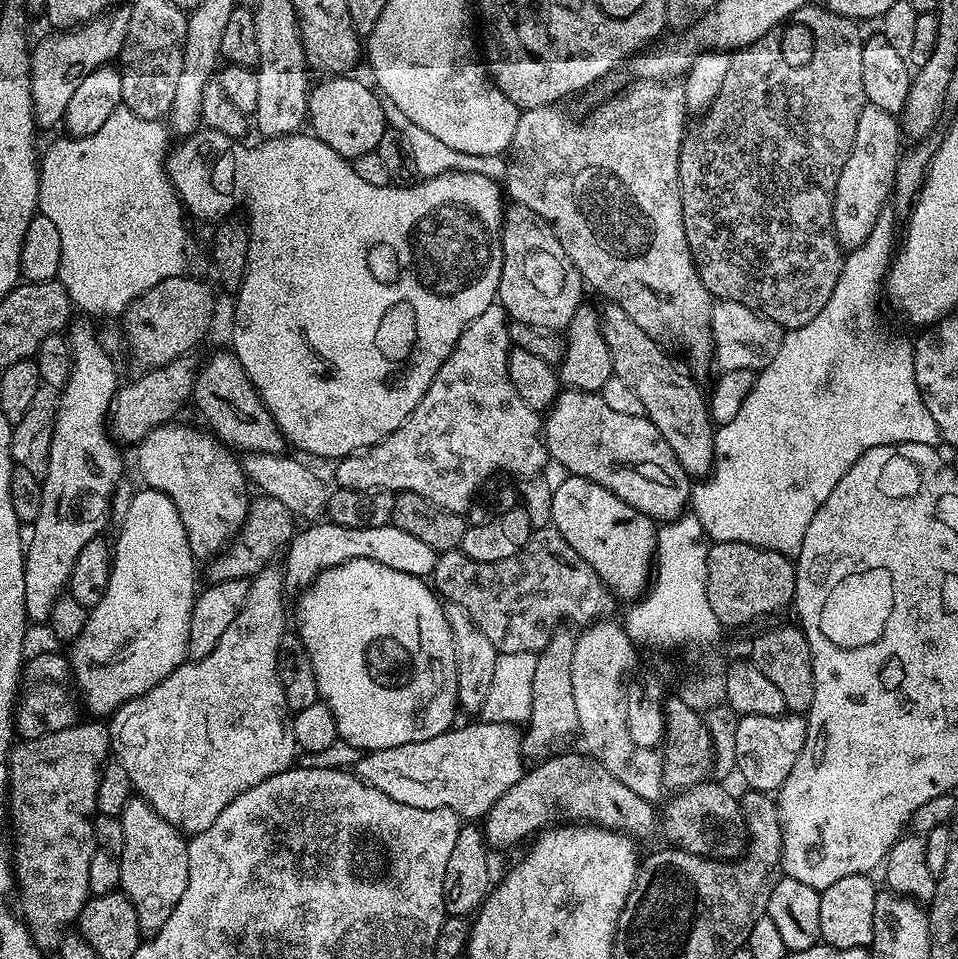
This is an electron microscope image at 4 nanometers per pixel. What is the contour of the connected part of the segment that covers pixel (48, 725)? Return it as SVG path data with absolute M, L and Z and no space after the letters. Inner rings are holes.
M40 652L29 659L22 669L22 691L16 702L14 732L20 740L42 738L58 730L66 730L81 719L78 689L72 679L72 666L67 655Z

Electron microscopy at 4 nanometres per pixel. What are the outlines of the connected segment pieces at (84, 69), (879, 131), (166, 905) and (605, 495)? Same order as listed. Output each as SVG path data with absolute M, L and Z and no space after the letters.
M113 6L107 12L92 20L85 20L79 28L56 30L53 36L44 36L35 41L31 49L30 86L37 125L41 129L52 128L61 123L66 114L66 106L78 90L78 82L86 74L94 74L103 64L112 64L119 57L126 42L126 30L130 26L130 7Z
M870 103L865 104L858 117L858 134L854 138L850 158L846 158L842 174L838 174L838 186L834 194L832 228L841 249L851 250L862 246L862 242L866 242L866 237L870 235L874 222L878 222L878 214L889 203L896 167L902 155L900 138L902 139L901 121L893 113L878 110L878 106Z
M143 798L128 800L119 819L125 843L119 854L119 891L134 906L141 933L151 934L160 929L166 918L170 918L174 906L178 906L178 898L182 898L182 890L186 890L190 874L188 840L185 833L166 822L166 818L159 816Z
M568 474L565 477L565 480L560 485L557 483L552 490L551 527L557 528L562 538L566 538L566 542L570 542L574 550L578 550L583 560L600 575L613 597L620 599L621 596L622 599L628 600L627 602L635 601L644 595L654 571L657 525L646 514L634 510L634 506L622 502L622 498L618 498L610 490L598 486L598 482L588 480L585 476Z

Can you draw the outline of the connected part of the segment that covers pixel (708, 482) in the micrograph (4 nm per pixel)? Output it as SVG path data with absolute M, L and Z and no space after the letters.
M912 350L898 352L896 366L894 368L890 366L890 374L888 374L888 366L886 366L886 374L884 374L886 378L884 378L882 390L874 390L874 392L868 392L868 394L866 392L862 394L862 388L860 386L856 390L854 376L848 374L846 370L830 370L830 375L826 380L826 386L821 386L819 390L814 390L814 384L812 384L812 380L814 380L812 376L814 374L810 374L810 376L806 376L806 378L802 378L798 382L796 376L794 376L794 380L774 378L774 368L768 364L765 368L759 369L758 375L753 379L750 394L746 394L742 406L738 406L738 414L734 414L734 418L730 418L730 422L719 425L715 429L716 437L714 438L714 458L712 459L711 473L703 477L699 482L693 483L692 486L690 508L698 518L698 522L702 522L702 530L707 534L709 541L718 544L722 542L742 542L750 546L769 548L775 552L795 554L800 551L802 538L810 526L810 518L814 518L814 514L818 514L822 502L826 502L826 498L830 498L834 486L838 486L838 482L846 474L846 470L850 470L850 466L854 466L854 462L862 454L866 454L866 450L870 450L874 446L886 446L887 444L910 444L913 446L919 446L919 444L939 445L941 443L940 431L934 422L934 418L930 418L930 410L926 410L924 396L918 390L918 382L916 381L916 375L913 370L912 358L904 358L904 356L912 356Z

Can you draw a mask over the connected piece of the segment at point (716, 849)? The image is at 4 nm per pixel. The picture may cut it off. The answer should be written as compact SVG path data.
M705 782L677 791L676 796L662 808L662 832L668 835L667 843L683 852L705 856L708 860L734 860L744 854L748 846L748 827L744 821L741 801L731 797L720 782Z

